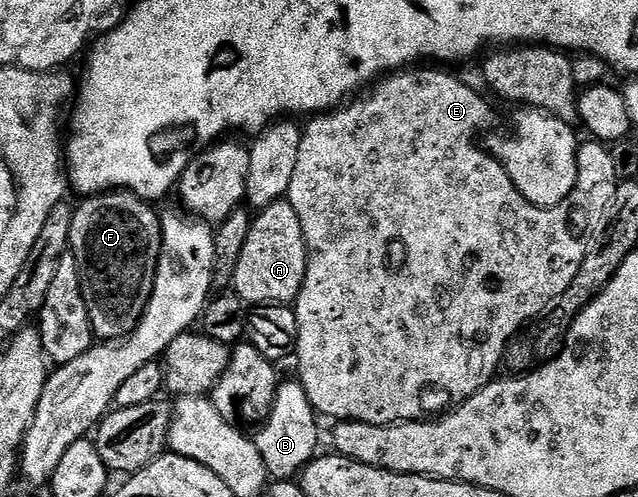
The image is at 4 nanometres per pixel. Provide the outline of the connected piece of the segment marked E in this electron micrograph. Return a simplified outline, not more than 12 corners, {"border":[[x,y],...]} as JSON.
{"border":[[448,70],[312,116],[287,196],[314,412],[492,383],[618,185],[531,205]]}

